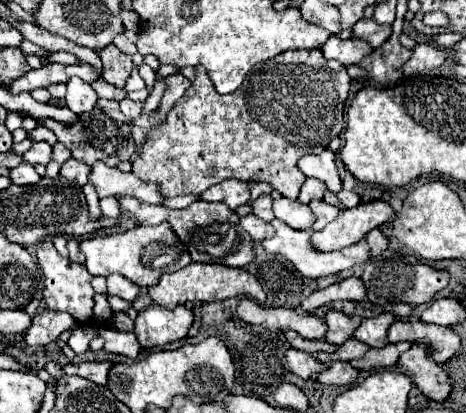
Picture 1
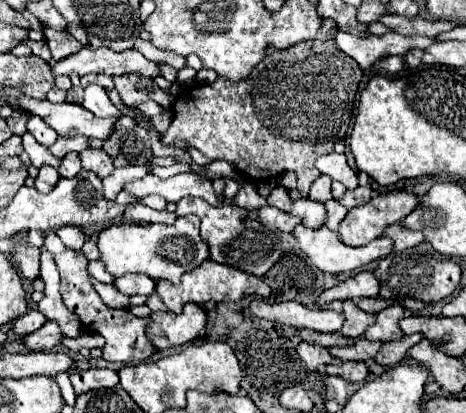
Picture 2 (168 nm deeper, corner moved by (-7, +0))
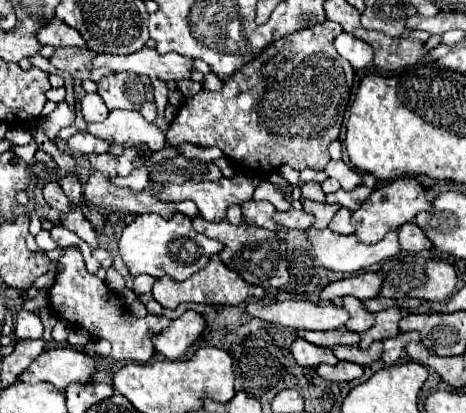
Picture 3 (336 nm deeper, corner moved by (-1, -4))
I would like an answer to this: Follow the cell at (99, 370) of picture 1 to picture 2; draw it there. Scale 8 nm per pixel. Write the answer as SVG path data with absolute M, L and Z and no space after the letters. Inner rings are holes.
M87 369L71 375L75 393L85 393L93 389L109 389L119 383L119 375L113 369Z

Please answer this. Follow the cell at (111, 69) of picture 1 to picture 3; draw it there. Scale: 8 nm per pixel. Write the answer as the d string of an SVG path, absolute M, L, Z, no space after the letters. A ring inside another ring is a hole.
M111 73L97 81L97 93L105 105L113 109L141 109L143 103L153 101L151 79L137 73Z

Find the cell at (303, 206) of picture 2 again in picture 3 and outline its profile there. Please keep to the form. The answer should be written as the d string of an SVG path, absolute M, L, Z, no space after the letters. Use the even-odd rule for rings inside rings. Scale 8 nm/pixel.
M303 201L303 209L315 215L315 223L313 227L317 229L325 229L329 225L329 221L333 219L333 215L339 211L341 205L329 205L329 203L317 203L317 201Z

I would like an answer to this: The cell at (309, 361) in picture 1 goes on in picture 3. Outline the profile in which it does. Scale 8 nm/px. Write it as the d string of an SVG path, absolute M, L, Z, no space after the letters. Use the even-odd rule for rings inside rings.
M295 339L293 345L291 345L291 353L293 353L295 361L303 367L317 367L321 363L329 363L329 365L339 363L339 359L333 355L331 349L311 345L305 339Z

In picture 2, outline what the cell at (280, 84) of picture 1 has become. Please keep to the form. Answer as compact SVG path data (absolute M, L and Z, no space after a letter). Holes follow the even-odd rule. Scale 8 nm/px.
M325 19L317 39L297 43L289 49L271 49L261 65L257 65L251 75L237 85L217 77L211 85L195 85L181 93L173 105L173 121L163 133L161 143L175 145L185 141L199 149L209 161L229 161L245 179L251 181L281 177L287 171L293 171L297 175L297 191L305 199L311 183L319 177L319 171L313 165L315 159L331 153L333 145L347 135L355 93L363 75L359 65L339 51L333 39L325 37L325 31L331 27L335 27L335 23Z

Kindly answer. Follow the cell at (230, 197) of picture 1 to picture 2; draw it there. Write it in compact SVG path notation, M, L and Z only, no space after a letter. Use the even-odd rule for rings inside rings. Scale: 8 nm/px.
M243 179L243 181L239 181L239 185L241 185L239 193L233 197L235 205L239 205L239 207L243 207L247 211L257 211L263 205L267 205L267 199L257 193L257 187L251 181Z

